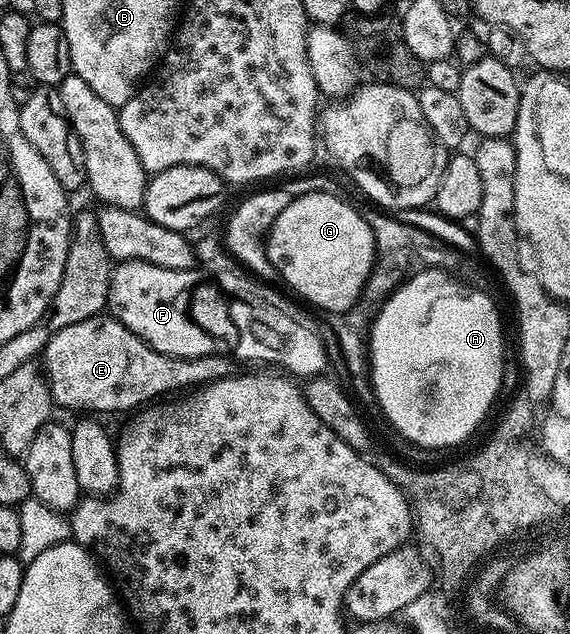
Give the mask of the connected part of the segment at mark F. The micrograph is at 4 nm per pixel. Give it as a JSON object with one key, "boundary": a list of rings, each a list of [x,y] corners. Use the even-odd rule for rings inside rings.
{"boundary":[[[135,259],[119,262],[110,272],[109,314],[161,354],[176,353],[190,359],[199,349],[221,352],[221,319],[226,318],[232,326],[238,327],[235,360],[242,361],[252,352],[274,355],[274,365],[286,366],[285,370],[294,377],[313,377],[327,370],[326,347],[312,328],[302,327],[301,321],[293,319],[282,307],[247,297],[227,298],[214,285],[202,288],[202,277],[203,272],[198,269],[164,269]]]}

